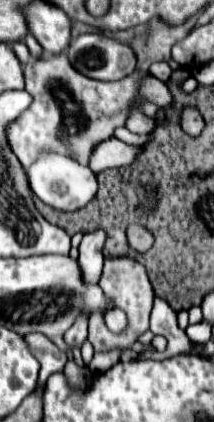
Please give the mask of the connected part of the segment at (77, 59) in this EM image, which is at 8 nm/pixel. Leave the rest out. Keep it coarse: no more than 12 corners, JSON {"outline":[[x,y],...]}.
{"outline":[[102,33],[76,37],[72,65],[98,81],[136,69],[132,47]]}

